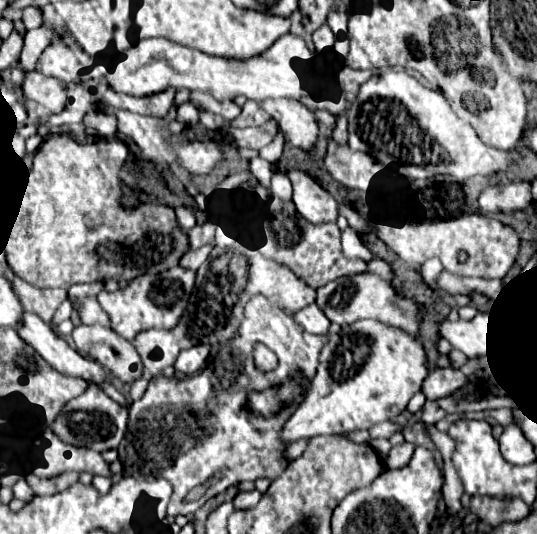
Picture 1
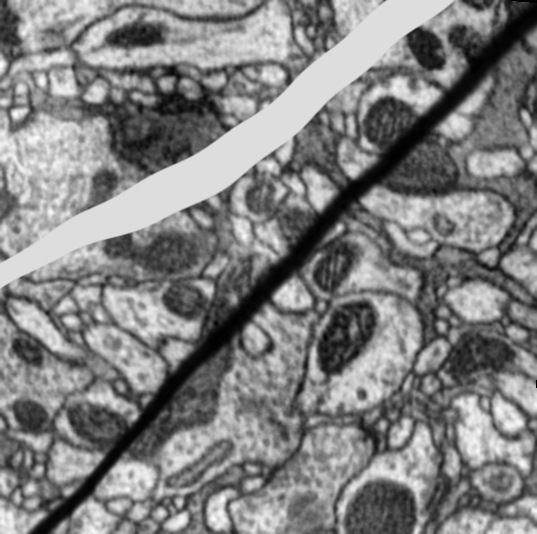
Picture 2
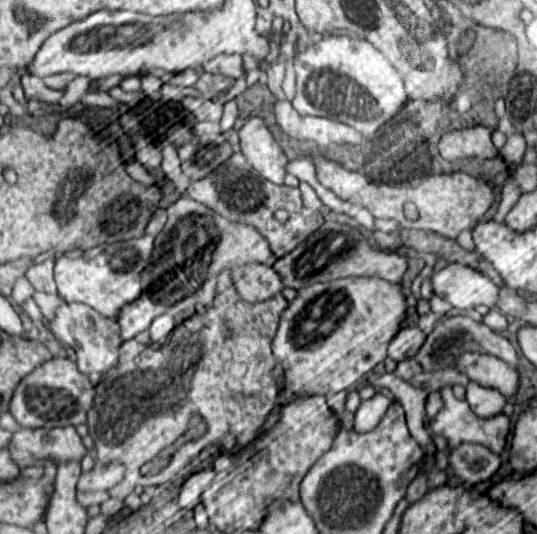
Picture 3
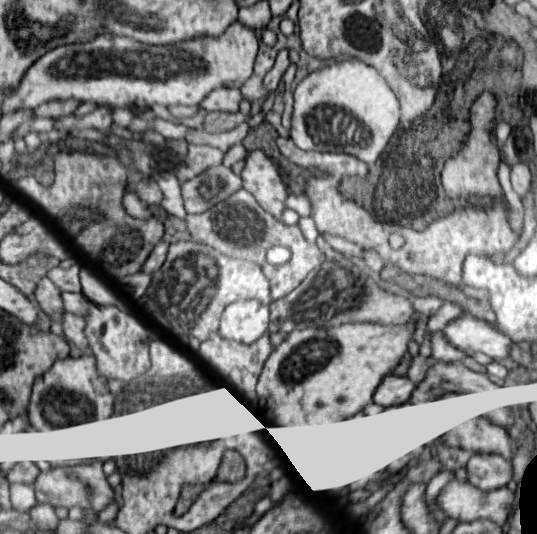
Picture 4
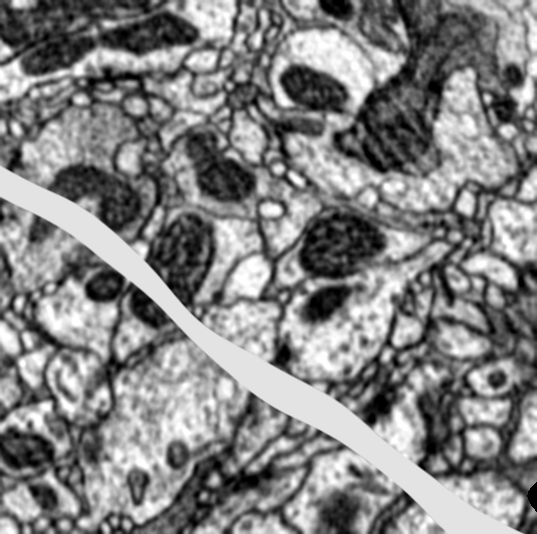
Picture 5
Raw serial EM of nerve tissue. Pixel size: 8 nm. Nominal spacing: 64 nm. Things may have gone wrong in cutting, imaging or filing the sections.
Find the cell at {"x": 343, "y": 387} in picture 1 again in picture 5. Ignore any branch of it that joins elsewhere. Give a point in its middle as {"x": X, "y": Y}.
{"x": 334, "y": 326}

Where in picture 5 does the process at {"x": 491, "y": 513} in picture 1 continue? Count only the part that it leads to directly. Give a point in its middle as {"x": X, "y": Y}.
{"x": 482, "y": 444}

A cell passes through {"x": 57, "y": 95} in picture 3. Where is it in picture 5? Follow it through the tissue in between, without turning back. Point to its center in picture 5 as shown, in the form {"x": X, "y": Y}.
{"x": 83, "y": 98}

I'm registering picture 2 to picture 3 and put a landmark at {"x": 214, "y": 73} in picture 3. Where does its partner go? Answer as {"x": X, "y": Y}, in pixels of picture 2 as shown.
{"x": 245, "y": 73}

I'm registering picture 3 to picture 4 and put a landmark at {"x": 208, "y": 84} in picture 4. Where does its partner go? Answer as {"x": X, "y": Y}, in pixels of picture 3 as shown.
{"x": 204, "y": 46}

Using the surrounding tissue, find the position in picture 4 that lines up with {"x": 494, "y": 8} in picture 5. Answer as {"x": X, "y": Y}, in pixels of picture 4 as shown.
{"x": 522, "y": 24}

